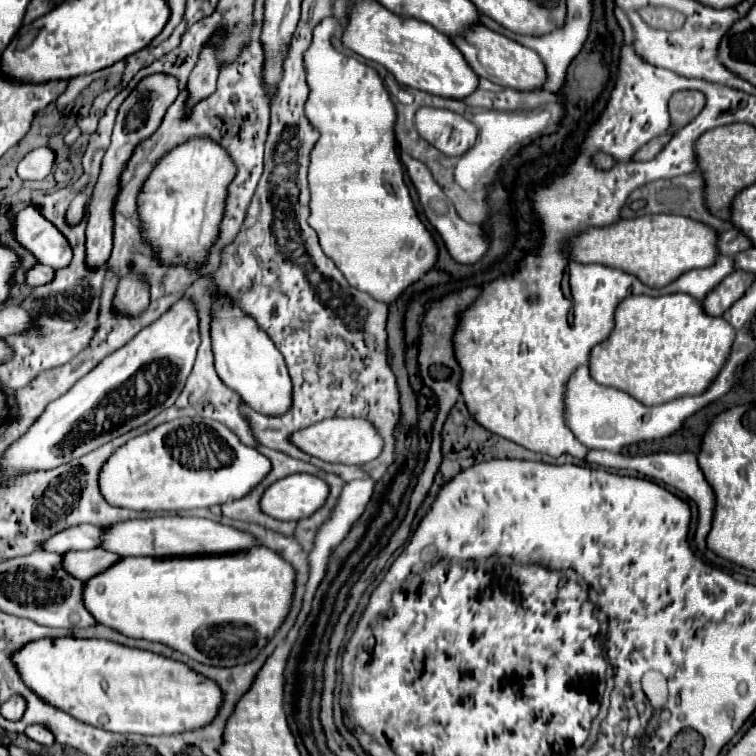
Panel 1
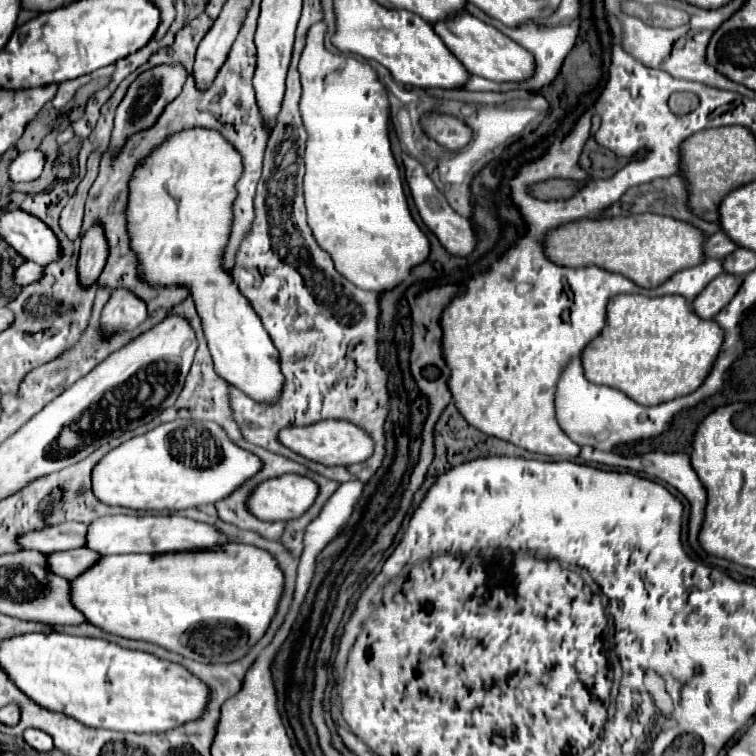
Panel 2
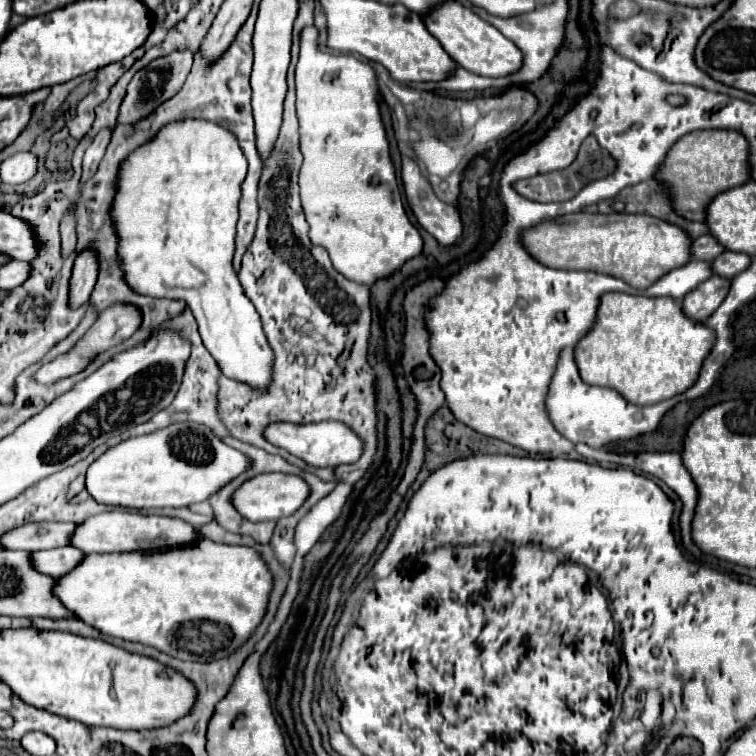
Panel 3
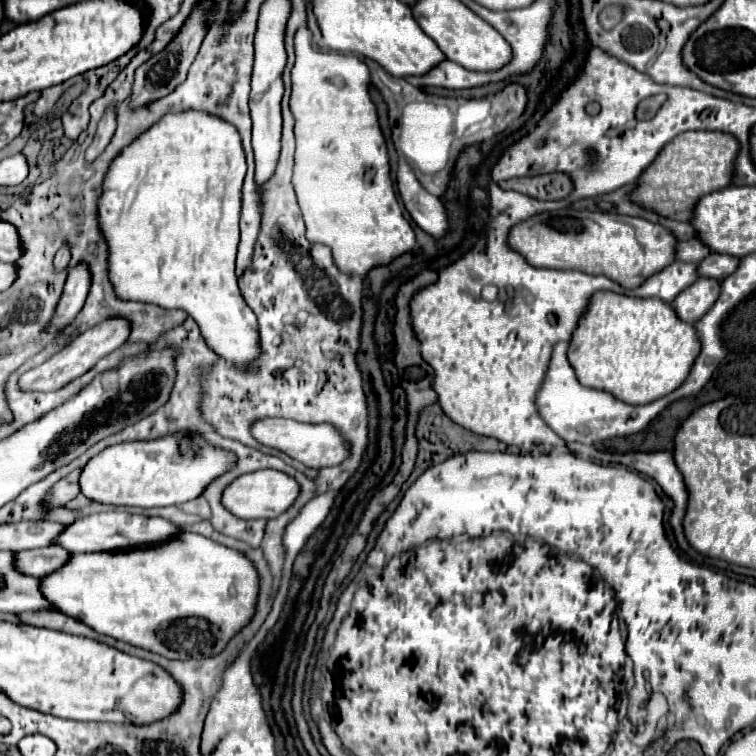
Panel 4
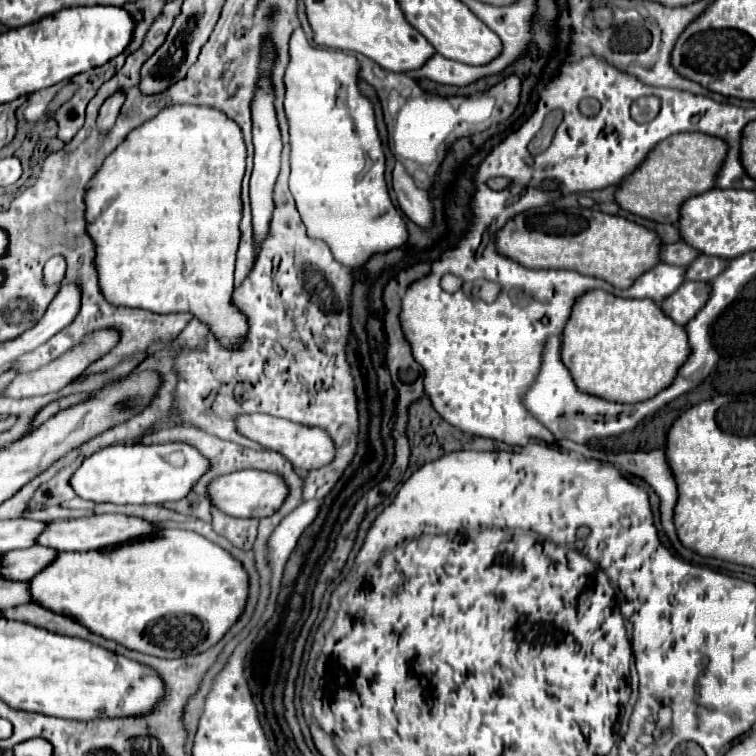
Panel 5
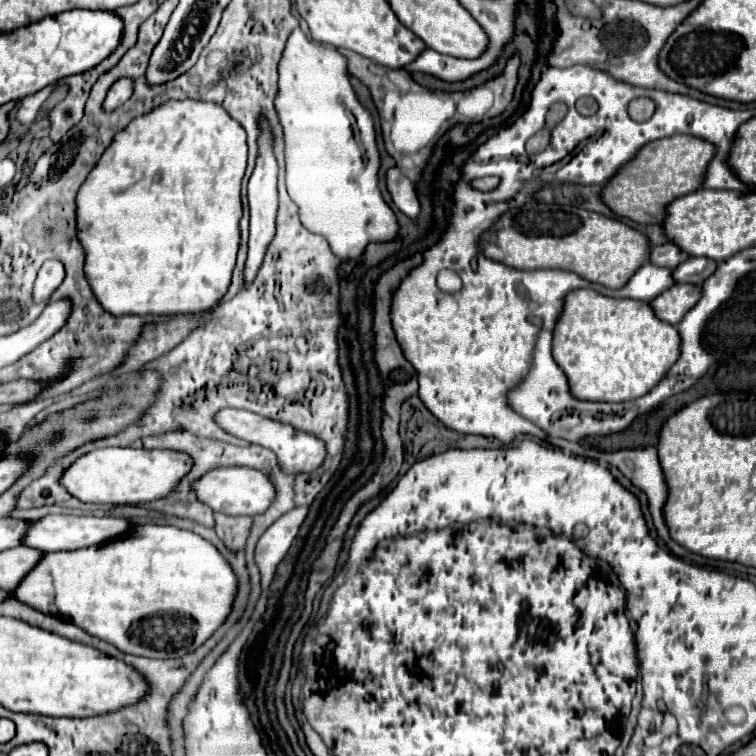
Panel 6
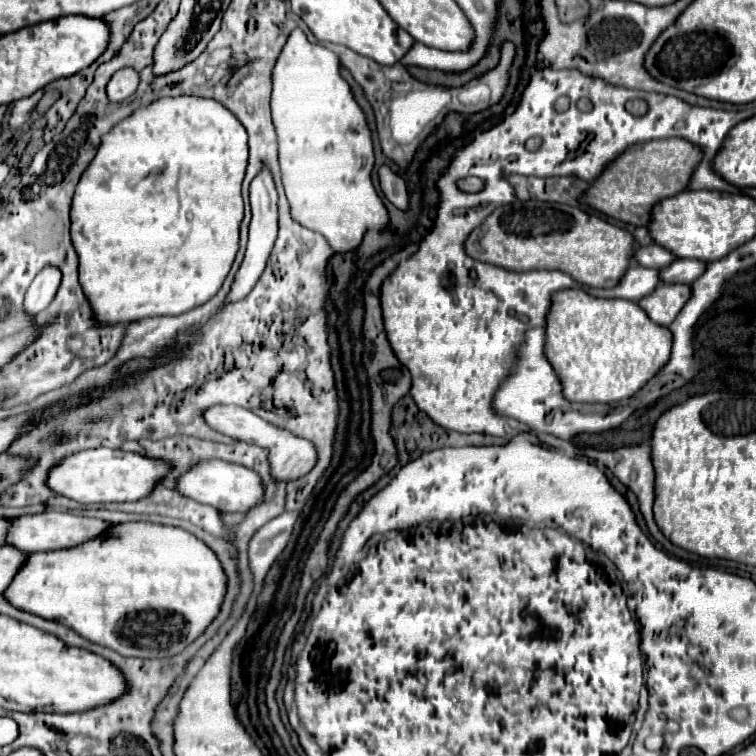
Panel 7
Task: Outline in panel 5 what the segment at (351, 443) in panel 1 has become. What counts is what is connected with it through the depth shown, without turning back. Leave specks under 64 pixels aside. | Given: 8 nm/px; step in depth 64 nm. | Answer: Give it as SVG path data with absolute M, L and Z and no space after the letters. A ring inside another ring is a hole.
M240 414L240 416L236 416L236 430L242 436L258 442L260 446L270 448L270 450L282 454L294 468L300 468L300 470L322 468L322 466L330 464L332 458L334 458L334 454L336 454L334 444L332 444L330 436L324 430L320 430L320 428L308 428L308 426L290 422L290 420L284 420L284 418L276 418L276 416Z

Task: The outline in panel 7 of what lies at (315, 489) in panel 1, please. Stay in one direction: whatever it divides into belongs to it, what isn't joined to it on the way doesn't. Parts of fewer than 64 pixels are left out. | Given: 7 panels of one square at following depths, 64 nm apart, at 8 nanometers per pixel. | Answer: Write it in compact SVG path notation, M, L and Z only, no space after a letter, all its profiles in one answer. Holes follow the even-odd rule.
M198 460L186 474L182 474L176 480L176 490L192 498L200 504L208 504L214 508L220 508L220 512L230 514L230 512L248 512L252 506L260 504L262 500L262 482L256 472L250 468L244 468L240 464L232 462L222 462L222 460Z

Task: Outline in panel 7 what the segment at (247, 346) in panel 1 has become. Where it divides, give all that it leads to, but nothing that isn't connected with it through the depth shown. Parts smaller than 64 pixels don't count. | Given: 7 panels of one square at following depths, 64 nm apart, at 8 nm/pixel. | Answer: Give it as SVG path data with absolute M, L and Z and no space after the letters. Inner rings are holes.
M176 96L176 98L160 98L148 104L148 108L138 108L132 116L124 118L112 132L104 134L100 140L100 148L92 158L92 164L84 170L76 184L76 192L72 198L72 212L70 212L70 238L74 244L76 254L80 256L80 286L92 304L94 320L102 326L116 326L116 324L130 324L144 318L154 316L178 316L184 314L208 298L212 298L224 278L230 272L234 256L238 252L238 232L240 222L244 218L244 202L242 202L242 180L246 174L246 160L248 160L248 146L246 146L246 130L240 120L228 112L220 102L212 98L198 98L198 96Z

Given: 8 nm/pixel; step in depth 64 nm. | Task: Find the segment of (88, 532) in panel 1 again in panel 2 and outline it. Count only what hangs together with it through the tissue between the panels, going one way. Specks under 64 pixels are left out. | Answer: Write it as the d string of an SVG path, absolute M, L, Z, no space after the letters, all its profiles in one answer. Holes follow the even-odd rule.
M64 522L52 528L42 528L36 532L26 532L18 538L22 550L38 550L38 552L60 552L70 548L84 546L86 524L80 522Z

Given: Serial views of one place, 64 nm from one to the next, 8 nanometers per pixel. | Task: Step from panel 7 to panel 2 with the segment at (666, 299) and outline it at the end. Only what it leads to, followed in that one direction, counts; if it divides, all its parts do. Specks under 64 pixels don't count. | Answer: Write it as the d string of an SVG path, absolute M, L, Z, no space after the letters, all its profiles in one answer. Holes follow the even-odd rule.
M732 274L716 276L716 280L712 280L704 288L704 292L700 292L700 296L692 300L694 314L704 320L712 320L738 292L740 282L742 282L740 276L732 276Z

